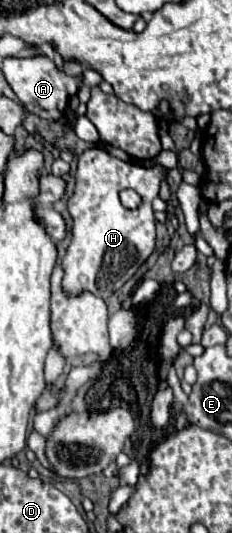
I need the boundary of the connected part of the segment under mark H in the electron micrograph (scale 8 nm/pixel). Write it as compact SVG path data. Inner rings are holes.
M88 148L84 154L78 158L78 170L76 170L76 188L74 194L68 198L68 212L72 216L72 244L68 246L68 252L62 260L64 266L64 290L66 292L84 292L90 290L92 294L100 296L106 300L112 292L122 288L134 274L136 270L146 262L146 258L154 252L156 248L156 220L152 201L158 196L160 184L164 178L166 170L160 164L146 168L142 164L134 162L124 162L120 158L114 158L108 154L104 148ZM120 188L134 188L142 196L142 204L134 210L124 208L118 192Z

